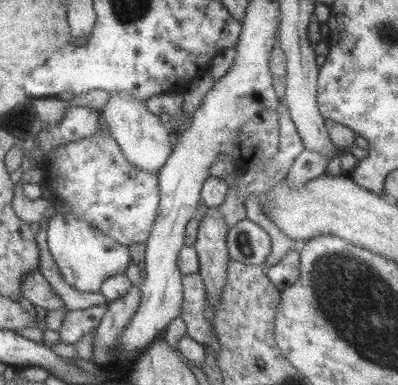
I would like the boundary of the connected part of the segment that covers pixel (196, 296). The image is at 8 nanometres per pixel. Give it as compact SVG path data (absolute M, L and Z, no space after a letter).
M199 272L183 274L180 283L182 284L182 304L180 304L179 316L186 326L185 334L202 345L217 344L212 326L204 317L206 298Z

